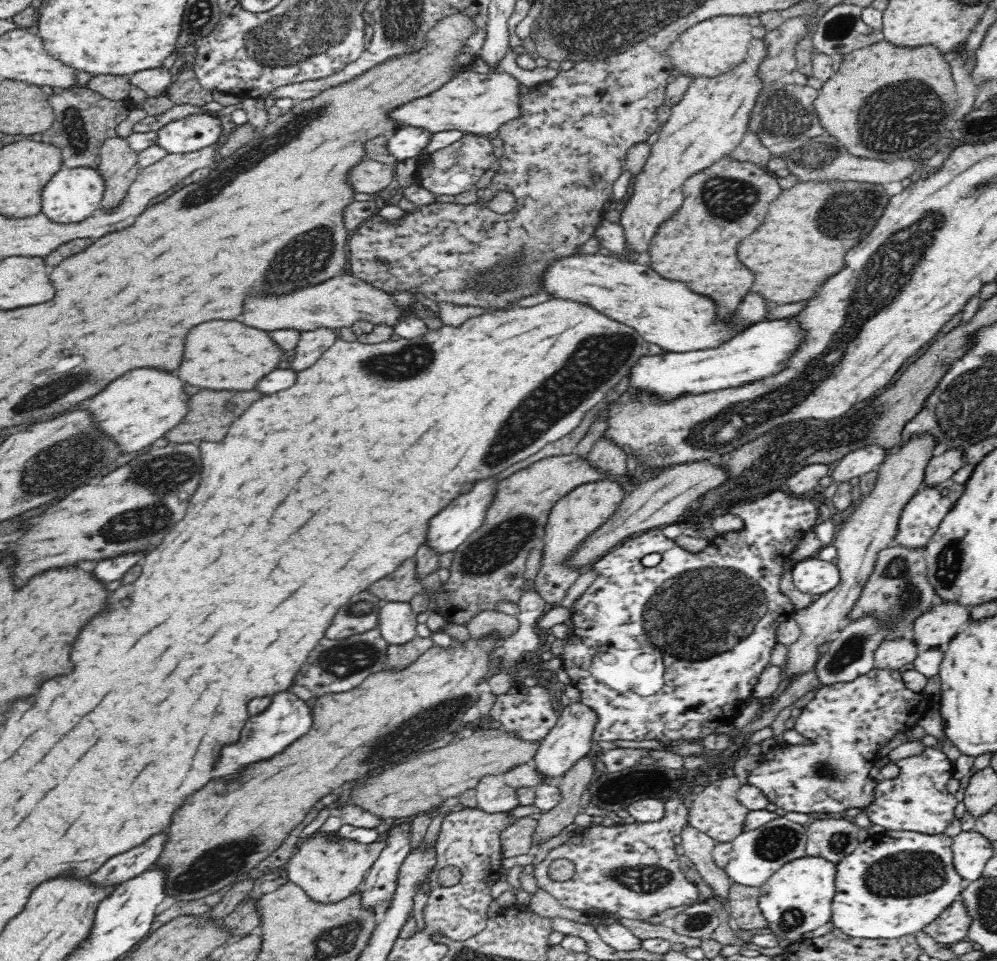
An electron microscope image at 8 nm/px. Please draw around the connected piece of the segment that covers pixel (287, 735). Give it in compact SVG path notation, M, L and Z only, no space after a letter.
M289 689L275 692L271 695L270 704L262 712L250 715L246 719L240 740L235 742L234 746L226 746L222 750L222 758L216 766L216 772L224 778L230 776L228 779L231 779L246 765L260 763L282 752L290 744L296 742L298 738L302 738L307 732L310 732L312 724L314 724L313 707L310 707L306 701Z

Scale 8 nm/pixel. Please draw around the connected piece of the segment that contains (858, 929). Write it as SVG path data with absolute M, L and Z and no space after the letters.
M883 831L874 833L858 844L856 850L837 863L836 895L832 908L835 927L852 938L894 939L914 935L934 920L956 901L969 886L954 867L951 851L953 837L946 833L927 835L914 831Z

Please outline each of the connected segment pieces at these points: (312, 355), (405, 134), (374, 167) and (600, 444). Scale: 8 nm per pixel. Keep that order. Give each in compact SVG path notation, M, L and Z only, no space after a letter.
M317 328L302 332L300 342L296 346L296 354L294 354L294 362L292 368L294 370L306 370L312 364L318 362L318 358L328 350L338 338L331 328Z
M402 128L390 138L388 149L394 158L404 161L425 153L430 140L432 140L432 133L426 128Z
M366 160L352 172L350 180L356 192L375 196L380 190L386 190L394 180L395 169L396 165Z
M606 436L594 442L594 446L588 452L588 458L592 464L608 470L614 476L620 476L626 472L626 452Z

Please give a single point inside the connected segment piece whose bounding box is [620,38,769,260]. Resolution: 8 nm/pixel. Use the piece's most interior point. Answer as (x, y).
(710, 121)

